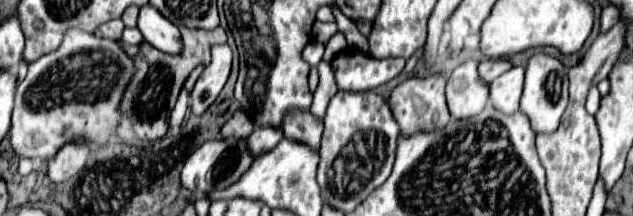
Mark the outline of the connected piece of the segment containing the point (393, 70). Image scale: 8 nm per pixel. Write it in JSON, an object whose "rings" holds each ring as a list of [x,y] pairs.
{"rings":[[[346,48],[346,52],[336,54],[334,60],[330,62],[338,90],[348,92],[372,90],[398,76],[404,64],[406,64],[404,58],[378,60],[356,48]]]}

